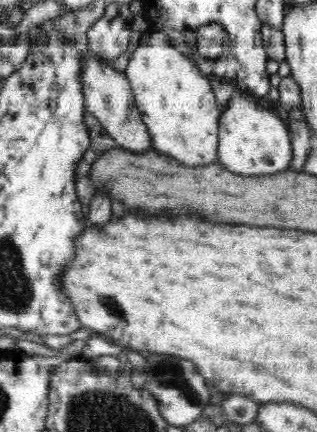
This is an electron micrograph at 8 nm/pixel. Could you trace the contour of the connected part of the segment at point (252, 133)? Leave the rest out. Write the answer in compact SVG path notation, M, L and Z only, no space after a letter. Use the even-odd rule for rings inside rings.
M239 93L232 95L225 110L220 112L218 158L230 172L246 177L262 177L275 175L288 169L292 160L292 139L290 130L284 122L276 116L274 111L260 108L252 97L243 96Z

